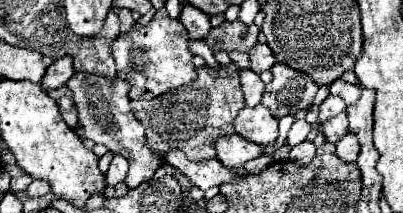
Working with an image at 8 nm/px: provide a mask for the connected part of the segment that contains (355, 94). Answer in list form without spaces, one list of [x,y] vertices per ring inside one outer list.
[[[338,79],[338,81],[334,81],[334,83],[330,85],[330,95],[342,97],[342,99],[346,101],[346,105],[350,107],[350,105],[354,105],[354,103],[358,101],[358,97],[360,97],[360,85],[350,85],[350,83]]]

